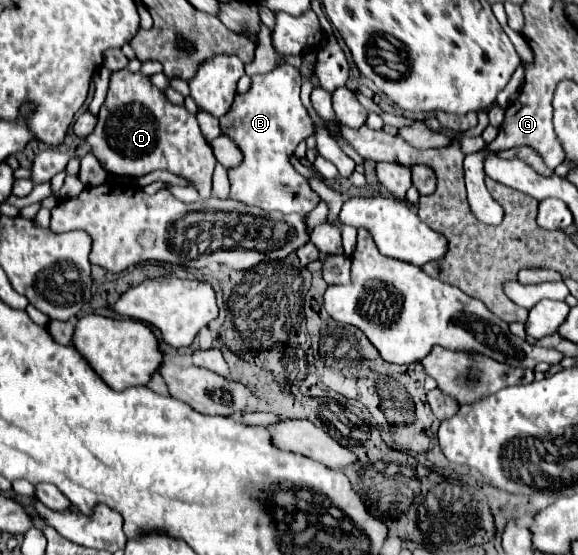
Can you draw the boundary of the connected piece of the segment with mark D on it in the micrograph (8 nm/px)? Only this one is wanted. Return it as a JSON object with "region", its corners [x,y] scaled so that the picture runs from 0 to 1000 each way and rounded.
{"region":[[[220,123],[192,133],[189,169],[171,198],[168,231],[130,274],[133,285],[147,277],[164,277],[189,314],[240,321],[265,306],[289,306],[341,339],[348,360],[365,353],[365,317],[375,288],[344,234],[341,213],[317,187],[296,187],[254,137],[230,133]]]}

